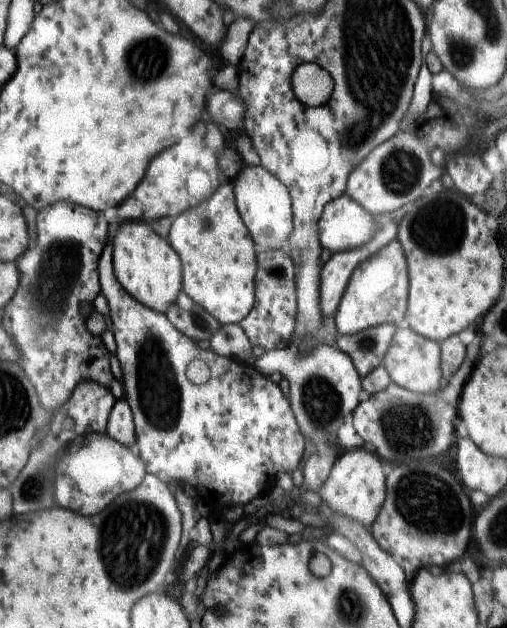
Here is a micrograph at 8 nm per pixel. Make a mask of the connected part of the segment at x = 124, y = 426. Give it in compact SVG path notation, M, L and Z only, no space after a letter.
M120 399L112 408L111 416L109 417L109 437L117 439L123 443L125 447L133 449L133 453L137 450L137 435L135 419L131 417L132 409L129 409L129 403L124 399Z

